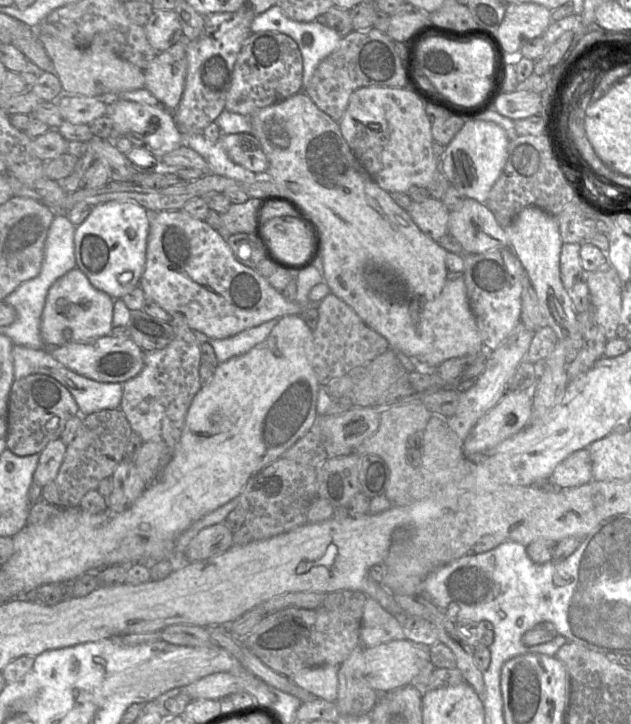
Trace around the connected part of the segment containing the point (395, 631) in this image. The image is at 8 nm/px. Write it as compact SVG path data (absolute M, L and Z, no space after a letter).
M367 597L360 631L361 645L373 647L397 639L403 639L402 619L387 612L372 597Z

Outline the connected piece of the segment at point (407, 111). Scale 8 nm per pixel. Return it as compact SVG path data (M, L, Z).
M362 87L354 91L339 121L341 134L371 178L388 193L406 193L411 187L426 187L439 170L433 154L432 124L423 102L414 92L391 87Z

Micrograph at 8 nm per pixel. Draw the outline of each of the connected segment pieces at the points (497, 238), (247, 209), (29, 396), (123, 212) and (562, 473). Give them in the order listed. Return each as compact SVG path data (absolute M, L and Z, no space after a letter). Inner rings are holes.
M470 198L466 199L461 209L450 212L448 233L461 244L466 254L482 254L509 248L504 228L497 222L493 213L483 203Z
M250 198L242 204L231 204L228 211L221 214L222 227L228 235L256 231L256 210L260 200L259 198Z
M32 374L15 380L8 398L6 448L18 456L41 453L47 444L60 437L66 423L79 414L78 405L56 379L45 374Z
M116 200L95 205L85 221L75 229L77 267L96 289L113 299L120 299L140 286L146 264L149 232L149 213L137 202Z
M587 448L569 455L554 469L550 482L558 489L578 487L593 481L592 460Z

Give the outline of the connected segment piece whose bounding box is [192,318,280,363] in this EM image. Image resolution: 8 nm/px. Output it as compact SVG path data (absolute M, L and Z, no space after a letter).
M274 318L225 339L211 338L198 330L192 330L192 333L199 343L210 344L215 351L218 362L222 363L245 354L262 343L269 336L279 319Z

